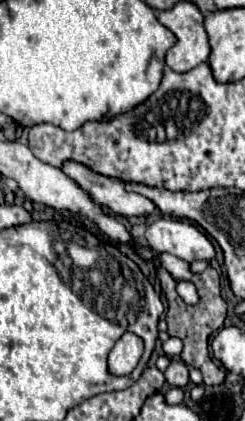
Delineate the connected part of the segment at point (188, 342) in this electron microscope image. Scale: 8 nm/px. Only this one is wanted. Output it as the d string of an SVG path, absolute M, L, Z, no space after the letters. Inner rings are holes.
M155 266L155 274L161 282L161 290L167 296L167 324L169 324L169 336L177 336L183 340L183 352L181 352L181 360L189 366L189 368L199 368L203 374L203 382L207 386L213 384L221 384L223 382L223 368L219 364L213 362L211 354L209 354L209 336L213 330L219 330L223 326L225 320L225 312L227 312L227 304L221 298L221 288L219 288L219 274L213 266L207 266L201 274L193 274L193 284L197 286L197 294L199 294L199 302L197 304L185 304L181 300L181 296L175 290L175 280L169 276L169 272L163 266Z

